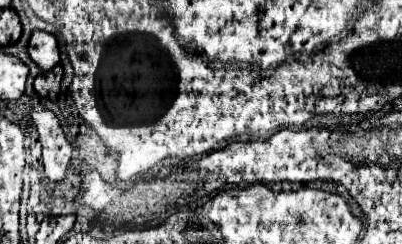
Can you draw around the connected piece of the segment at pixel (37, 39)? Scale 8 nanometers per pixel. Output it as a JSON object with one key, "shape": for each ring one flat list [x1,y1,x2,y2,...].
{"shape":[[37,29,33,31,29,45,27,45,27,53,41,71,49,71,51,67,55,67,59,63,57,39,55,39,55,35,51,35,47,31,37,31]]}

